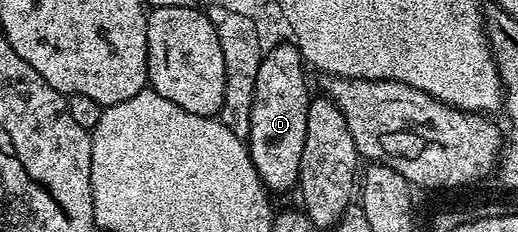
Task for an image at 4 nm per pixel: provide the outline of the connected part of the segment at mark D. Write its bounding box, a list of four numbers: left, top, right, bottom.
[248,44,312,193]

